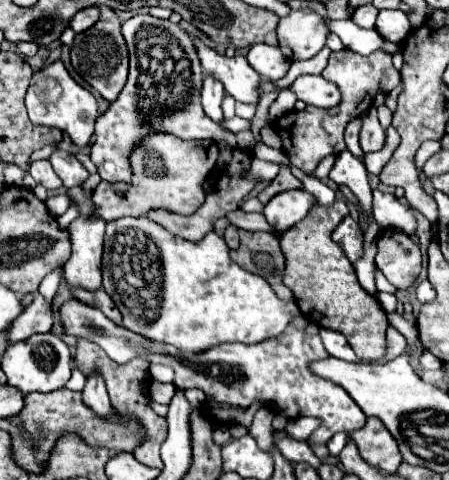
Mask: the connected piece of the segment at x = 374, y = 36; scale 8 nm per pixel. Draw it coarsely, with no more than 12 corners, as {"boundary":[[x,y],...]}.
{"boundary":[[350,19],[324,21],[344,47],[368,55],[376,49],[394,53],[398,45],[376,29],[360,29]]}

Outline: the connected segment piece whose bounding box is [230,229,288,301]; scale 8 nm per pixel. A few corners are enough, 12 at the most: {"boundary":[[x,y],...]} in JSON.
{"boundary":[[240,229],[230,251],[242,269],[264,277],[288,301],[278,235]]}

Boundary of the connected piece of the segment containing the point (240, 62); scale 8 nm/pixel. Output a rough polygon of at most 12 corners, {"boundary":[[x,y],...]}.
{"boundary":[[190,35],[204,71],[236,101],[258,103],[262,77]]}

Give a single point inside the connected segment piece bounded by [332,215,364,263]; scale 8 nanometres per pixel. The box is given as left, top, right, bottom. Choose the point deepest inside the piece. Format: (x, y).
(349, 233)

